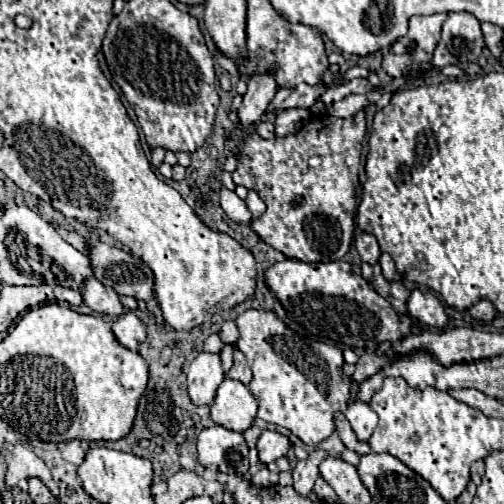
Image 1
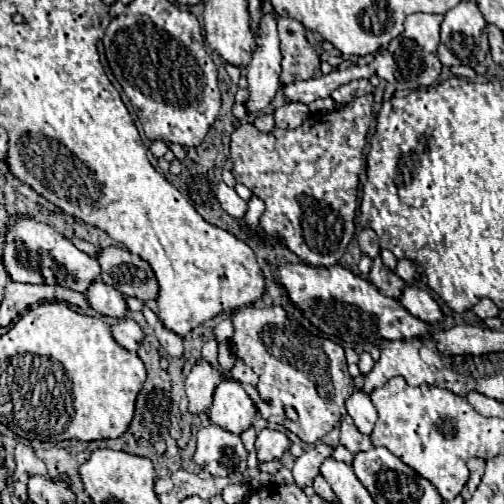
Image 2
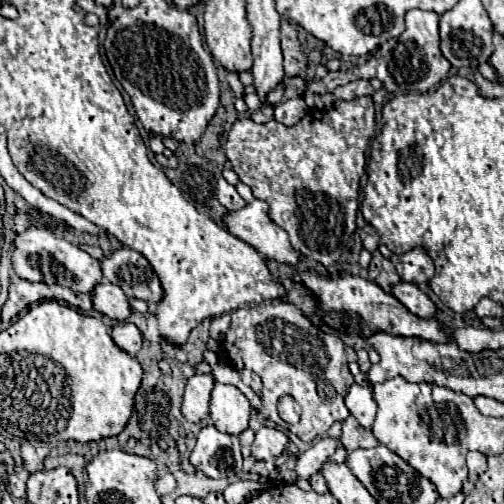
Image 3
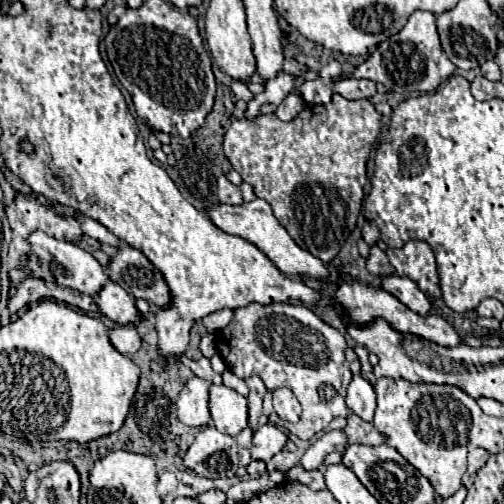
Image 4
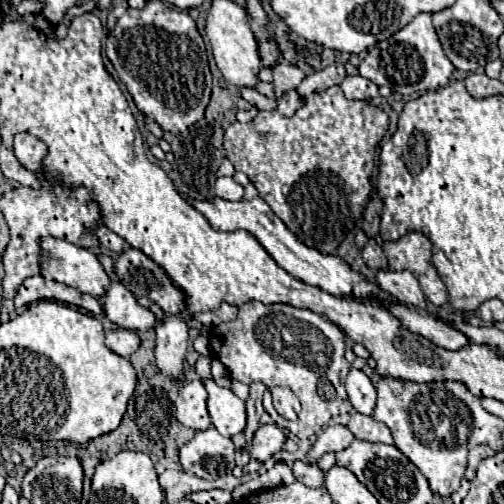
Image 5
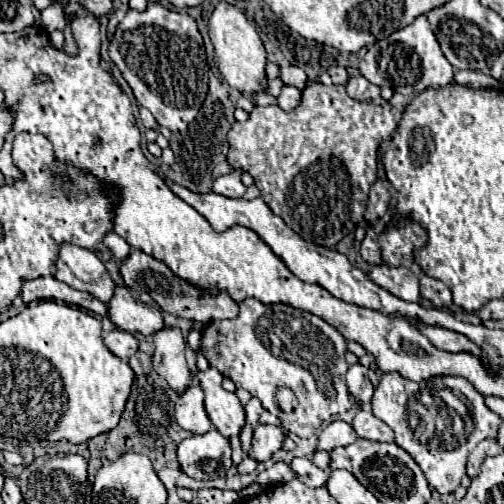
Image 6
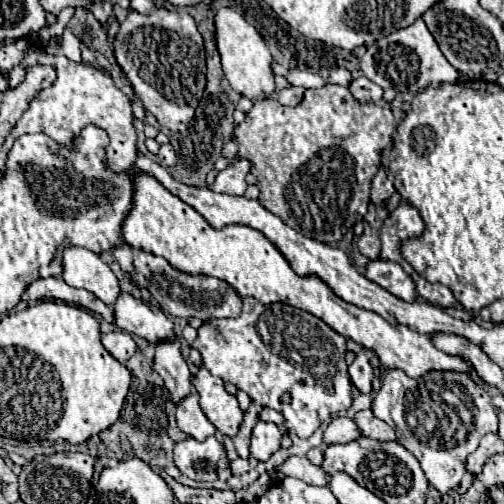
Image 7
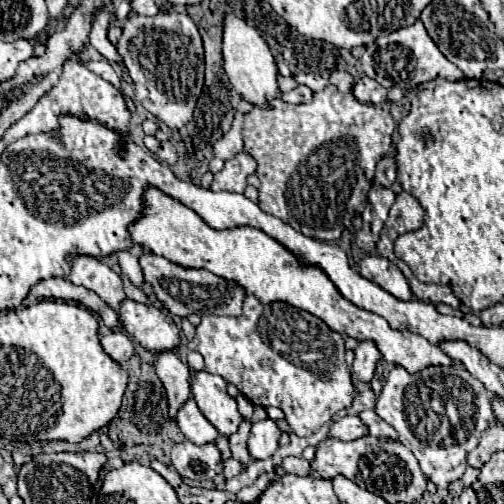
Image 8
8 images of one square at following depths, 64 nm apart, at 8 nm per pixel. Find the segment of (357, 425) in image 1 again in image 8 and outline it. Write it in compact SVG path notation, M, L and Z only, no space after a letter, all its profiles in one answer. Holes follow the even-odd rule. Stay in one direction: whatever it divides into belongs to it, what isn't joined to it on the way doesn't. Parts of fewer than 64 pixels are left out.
M362 340L354 352L356 352L356 358L352 364L352 372L362 382L370 382L376 370L376 362L382 358L380 350L376 348L376 344L372 344L372 340Z

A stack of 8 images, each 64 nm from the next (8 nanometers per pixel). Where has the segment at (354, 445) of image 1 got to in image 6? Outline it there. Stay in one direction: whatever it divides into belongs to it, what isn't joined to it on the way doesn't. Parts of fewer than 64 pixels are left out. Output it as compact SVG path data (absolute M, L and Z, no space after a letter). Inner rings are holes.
M358 410L352 426L360 438L378 440L378 442L394 442L394 432L390 426L386 426L382 420L378 420L370 410Z

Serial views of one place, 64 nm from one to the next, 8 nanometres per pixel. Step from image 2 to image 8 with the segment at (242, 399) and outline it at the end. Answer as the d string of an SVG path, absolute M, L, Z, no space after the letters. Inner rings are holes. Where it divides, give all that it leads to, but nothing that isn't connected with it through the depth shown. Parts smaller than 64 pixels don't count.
M198 372L192 378L192 398L196 400L200 412L206 420L224 436L238 430L242 416L238 412L236 400L226 394L226 382L216 374Z

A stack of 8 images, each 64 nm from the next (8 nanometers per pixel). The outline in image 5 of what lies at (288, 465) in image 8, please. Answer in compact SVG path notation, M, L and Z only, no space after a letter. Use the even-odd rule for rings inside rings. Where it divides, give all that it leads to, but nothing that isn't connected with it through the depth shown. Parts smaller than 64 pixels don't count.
M296 460L292 466L296 480L300 480L308 488L320 488L324 484L324 472L316 464L308 464L304 460Z

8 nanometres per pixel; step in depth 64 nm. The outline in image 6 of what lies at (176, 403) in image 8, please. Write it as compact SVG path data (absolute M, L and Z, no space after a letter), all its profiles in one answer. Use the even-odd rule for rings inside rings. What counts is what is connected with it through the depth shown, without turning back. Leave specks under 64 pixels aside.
M162 328L154 334L154 370L164 376L168 386L182 394L190 386L190 370L186 366L182 332L178 328Z

